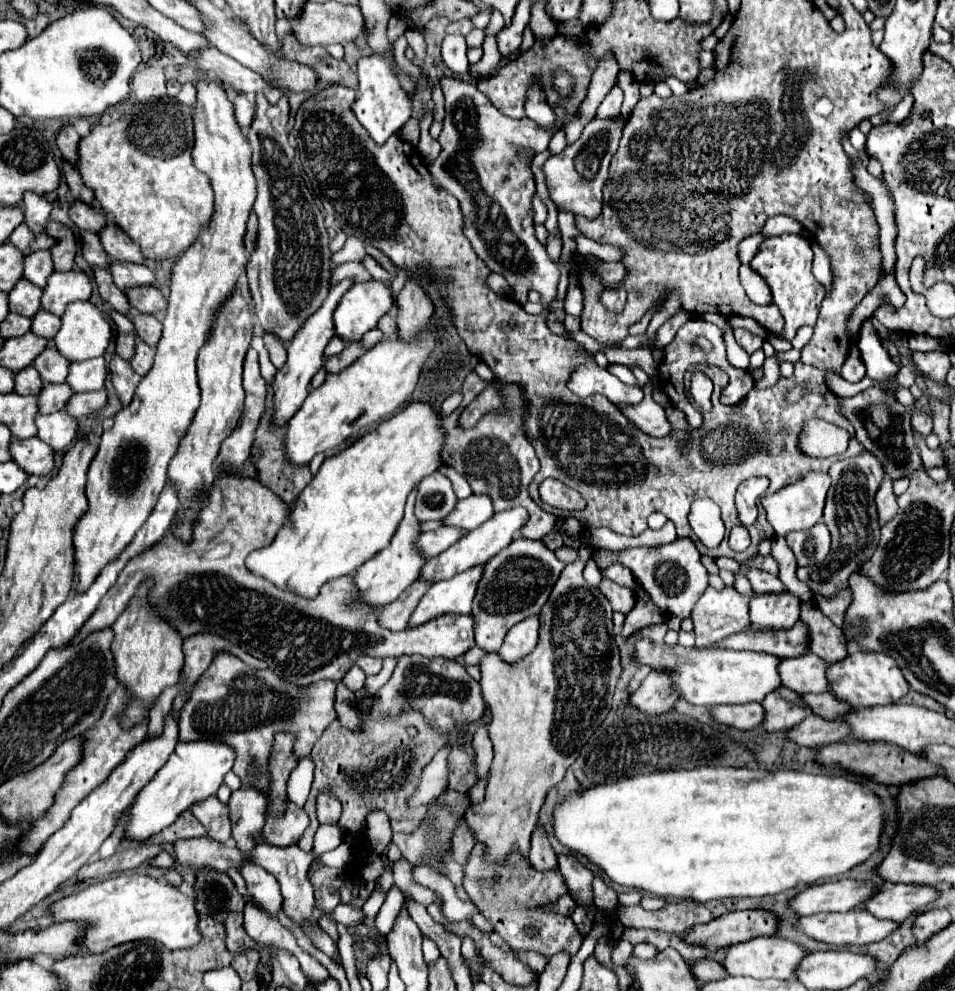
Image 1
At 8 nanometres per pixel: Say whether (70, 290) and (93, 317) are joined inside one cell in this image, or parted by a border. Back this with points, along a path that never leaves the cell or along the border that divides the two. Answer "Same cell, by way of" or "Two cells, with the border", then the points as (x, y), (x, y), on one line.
Two cells, with the border (60, 316), (62, 316), (62, 313), (65, 311), (65, 308), (69, 306), (70, 303), (78, 301), (89, 301)

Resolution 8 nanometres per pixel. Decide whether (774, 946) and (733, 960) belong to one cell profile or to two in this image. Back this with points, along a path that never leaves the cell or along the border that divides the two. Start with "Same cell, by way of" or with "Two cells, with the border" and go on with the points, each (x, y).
Same cell, by way of (752, 945)

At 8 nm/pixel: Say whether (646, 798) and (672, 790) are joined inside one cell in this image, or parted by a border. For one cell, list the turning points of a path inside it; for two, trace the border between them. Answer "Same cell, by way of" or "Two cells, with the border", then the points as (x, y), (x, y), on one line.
Same cell, by way of (659, 798)

